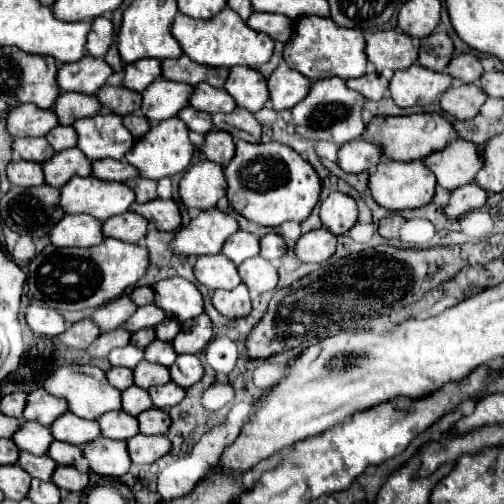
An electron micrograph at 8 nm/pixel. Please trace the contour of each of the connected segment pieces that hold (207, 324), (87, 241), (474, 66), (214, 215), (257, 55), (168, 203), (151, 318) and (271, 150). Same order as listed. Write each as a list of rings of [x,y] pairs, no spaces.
[[[206,313],[182,323],[182,331],[174,337],[174,349],[178,353],[200,353],[212,339],[212,321]]]
[[[64,215],[50,231],[50,241],[56,247],[94,247],[102,243],[102,221],[92,215]]]
[[[464,53],[464,55],[458,55],[450,61],[448,65],[448,73],[454,75],[456,79],[462,79],[464,83],[474,83],[482,77],[484,69],[482,69],[482,63],[476,55],[472,53]]]
[[[218,207],[200,211],[188,227],[182,227],[174,241],[172,251],[184,257],[192,255],[218,255],[224,241],[240,229],[238,221],[220,211]]]
[[[230,7],[222,9],[216,17],[212,19],[190,19],[188,15],[178,13],[172,25],[172,35],[178,39],[182,51],[194,59],[196,63],[208,65],[208,67],[236,67],[236,65],[248,65],[248,67],[258,67],[262,63],[268,63],[272,53],[274,53],[274,41],[270,35],[260,33],[250,29],[242,17],[236,15]]]
[[[154,199],[144,205],[132,205],[132,211],[146,217],[160,231],[178,231],[182,225],[180,207],[174,199]]]
[[[150,303],[150,305],[142,305],[138,307],[138,311],[126,321],[126,327],[130,327],[130,331],[138,331],[142,327],[156,327],[158,323],[162,323],[166,319],[166,311],[162,311],[158,305]]]
[[[236,141],[236,155],[224,169],[228,181],[228,201],[246,219],[278,227],[284,221],[302,223],[308,219],[320,197],[320,177],[314,167],[292,147],[282,143],[246,143]]]

